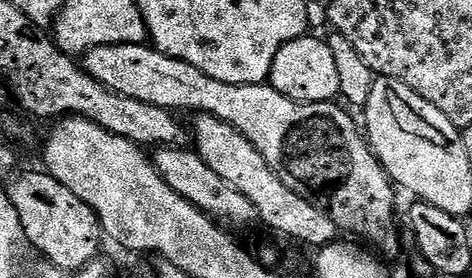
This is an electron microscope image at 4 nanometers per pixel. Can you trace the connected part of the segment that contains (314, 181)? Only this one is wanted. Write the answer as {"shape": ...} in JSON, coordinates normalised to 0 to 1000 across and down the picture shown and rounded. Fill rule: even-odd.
{"shape":[[[314,158],[208,165],[176,205],[174,241],[201,288],[244,331],[267,338],[271,353],[292,353],[297,367],[309,367],[318,381],[362,388],[381,410],[443,403],[449,417],[470,424],[475,439],[521,482],[521,496],[538,511],[538,525],[564,568],[589,640],[597,640],[597,655],[606,655],[606,669],[614,669],[623,698],[678,745],[712,802],[722,838],[739,835],[739,853],[761,856],[771,871],[782,863],[792,888],[807,892],[822,921],[845,899],[847,849],[839,838],[841,680],[788,543],[758,432],[754,450],[754,432],[746,421],[752,414],[735,385],[712,367],[631,374],[589,338],[589,324],[581,324],[566,299],[496,309],[462,295],[428,266],[419,237],[403,237],[377,209],[360,209],[350,187],[337,187]]]}

